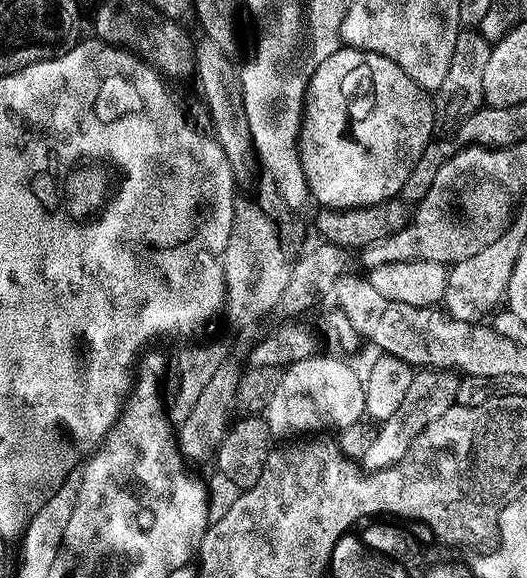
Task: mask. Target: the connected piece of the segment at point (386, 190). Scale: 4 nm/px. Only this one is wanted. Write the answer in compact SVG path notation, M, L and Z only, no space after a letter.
M348 47L334 49L326 52L324 55L326 57L317 66L315 66L316 64L312 66L312 69L314 68L313 74L310 77L308 74L303 96L300 132L297 135L297 155L305 176L305 183L309 188L310 198L314 202L317 200L318 206L327 209L367 207L380 201L396 198L401 192L403 183L406 182L407 175L411 173L411 167L421 158L423 151L429 146L429 142L434 136L433 103L430 94L426 90L419 88L415 83L415 79L411 79L407 75L407 71L403 71L403 67L399 67L391 59L387 59L383 55L375 55L371 51L350 49Z

